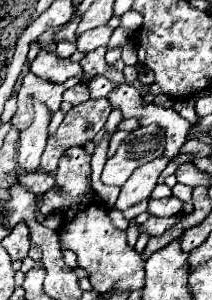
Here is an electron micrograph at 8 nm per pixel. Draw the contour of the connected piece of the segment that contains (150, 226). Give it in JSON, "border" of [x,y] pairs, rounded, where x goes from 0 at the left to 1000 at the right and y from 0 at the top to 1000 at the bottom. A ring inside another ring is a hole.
{"border":[[[712,720],[693,740],[646,747],[646,760],[656,760],[656,773],[684,767],[684,773],[712,780],[712,787],[750,787],[750,780],[769,780],[778,767],[797,767],[807,747],[825,753],[835,733],[854,733],[854,720],[807,720],[807,727],[731,727],[731,720]]]}

